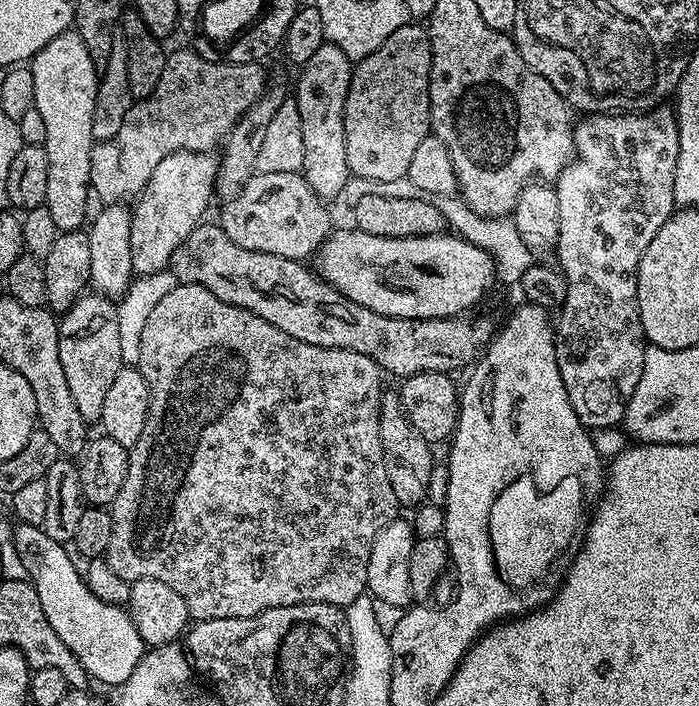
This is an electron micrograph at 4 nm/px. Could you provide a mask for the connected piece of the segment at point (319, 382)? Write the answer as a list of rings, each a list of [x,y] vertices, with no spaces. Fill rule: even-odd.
[[[177,283],[177,286],[176,286],[176,288],[175,288],[175,289],[174,289],[174,290],[170,290],[170,294],[166,294],[166,298],[162,298],[162,302],[158,302],[158,307],[156,307],[156,308],[155,308],[155,310],[153,310],[153,312],[152,312],[152,313],[150,313],[150,318],[149,318],[149,320],[147,320],[147,322],[146,322],[146,326],[145,326],[145,328],[143,328],[143,330],[142,330],[142,343],[141,343],[141,346],[140,346],[140,348],[139,348],[139,349],[138,349],[138,354],[139,354],[139,355],[140,355],[140,357],[139,357],[139,358],[138,358],[138,362],[137,362],[137,363],[136,363],[136,365],[135,365],[135,367],[137,367],[137,368],[139,368],[139,369],[140,369],[140,373],[141,373],[141,374],[142,374],[142,378],[146,378],[146,386],[147,386],[147,387],[148,387],[148,389],[149,389],[149,390],[150,390],[150,410],[149,410],[149,411],[148,411],[148,417],[147,417],[147,418],[146,418],[146,427],[144,427],[144,428],[143,428],[143,429],[142,429],[142,438],[138,438],[138,442],[137,442],[137,443],[136,443],[136,445],[135,445],[135,446],[134,446],[134,447],[133,447],[133,448],[132,448],[132,449],[131,449],[131,450],[130,450],[130,451],[129,451],[129,469],[128,469],[128,471],[127,471],[127,472],[126,472],[126,478],[125,478],[125,482],[124,482],[124,483],[122,483],[122,490],[119,490],[119,491],[118,491],[118,496],[117,496],[117,498],[116,498],[116,500],[115,500],[115,501],[113,501],[113,503],[112,503],[112,504],[111,504],[111,505],[110,505],[110,511],[111,511],[111,513],[112,513],[112,521],[113,521],[113,522],[114,522],[114,534],[113,534],[113,535],[112,535],[112,536],[111,536],[111,537],[110,537],[110,546],[109,546],[109,547],[108,547],[108,550],[107,550],[107,553],[106,553],[106,559],[107,559],[107,562],[108,562],[108,565],[109,565],[109,566],[110,566],[110,570],[115,570],[115,572],[117,572],[117,574],[118,574],[118,575],[119,575],[119,576],[121,576],[121,578],[126,578],[126,579],[127,579],[127,580],[128,580],[128,581],[129,581],[129,582],[131,582],[131,581],[133,581],[133,580],[141,580],[141,579],[142,579],[142,578],[154,578],[154,579],[155,579],[155,580],[157,580],[157,581],[158,581],[158,582],[166,582],[166,586],[170,586],[170,590],[178,590],[178,594],[182,594],[182,598],[183,598],[183,599],[184,599],[184,601],[185,601],[185,602],[186,602],[186,606],[187,606],[187,607],[188,607],[188,615],[189,615],[189,617],[191,617],[191,619],[192,619],[192,620],[193,620],[193,621],[196,621],[196,622],[199,622],[199,621],[201,621],[201,620],[213,620],[213,619],[214,619],[214,618],[246,618],[246,617],[247,617],[247,616],[257,616],[257,615],[258,615],[258,614],[262,614],[262,613],[263,613],[263,612],[265,612],[265,610],[267,610],[267,609],[268,609],[268,608],[281,608],[281,607],[282,607],[282,606],[294,606],[294,605],[295,605],[295,604],[334,604],[334,605],[337,605],[337,606],[347,606],[347,605],[350,605],[350,604],[352,604],[352,603],[353,603],[353,602],[354,602],[354,598],[358,598],[358,597],[359,597],[359,596],[363,596],[363,595],[365,595],[365,592],[366,592],[366,589],[367,589],[367,586],[368,586],[368,579],[367,579],[367,578],[366,578],[366,566],[367,566],[367,565],[368,565],[368,563],[369,563],[369,562],[370,562],[370,546],[374,546],[374,538],[375,538],[375,537],[376,537],[376,535],[377,535],[377,534],[378,534],[378,530],[382,530],[382,526],[386,526],[386,525],[387,525],[387,524],[388,524],[388,523],[389,523],[389,522],[391,522],[391,520],[395,520],[395,519],[397,519],[397,516],[398,516],[398,505],[397,505],[397,502],[396,502],[396,499],[395,499],[395,498],[394,498],[394,490],[393,490],[393,489],[392,489],[392,488],[391,488],[391,486],[390,486],[390,478],[386,478],[386,462],[385,462],[385,461],[384,461],[384,455],[383,455],[383,454],[382,454],[382,438],[381,438],[381,437],[380,437],[380,398],[381,398],[381,395],[382,395],[382,387],[381,387],[381,388],[380,388],[380,379],[382,379],[382,373],[381,373],[381,370],[380,370],[380,367],[379,367],[379,366],[377,366],[377,365],[376,365],[376,363],[375,363],[375,362],[373,362],[373,361],[372,361],[372,360],[371,360],[371,359],[370,359],[370,358],[366,358],[366,354],[354,354],[354,350],[342,350],[342,349],[341,349],[341,348],[323,348],[323,347],[322,347],[322,346],[310,346],[310,342],[298,342],[298,338],[290,338],[290,334],[282,334],[282,330],[278,330],[278,326],[270,326],[270,322],[266,322],[266,321],[265,321],[265,320],[263,320],[263,319],[262,319],[262,318],[258,318],[258,314],[254,314],[254,313],[253,313],[253,312],[251,312],[251,311],[250,311],[250,310],[242,310],[242,309],[241,309],[241,308],[239,308],[239,307],[238,307],[238,306],[234,306],[234,305],[233,305],[233,304],[231,304],[231,303],[230,303],[230,302],[222,302],[222,298],[214,298],[214,294],[210,294],[210,290],[206,290],[206,289],[205,289],[205,288],[203,288],[203,287],[202,287],[202,286],[198,286],[198,285],[197,285],[197,284],[181,284],[181,283]]]

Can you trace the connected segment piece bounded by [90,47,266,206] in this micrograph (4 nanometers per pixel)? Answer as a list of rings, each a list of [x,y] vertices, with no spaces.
[[[180,48],[177,52],[169,51],[162,79],[158,81],[158,86],[154,86],[154,94],[133,103],[132,109],[126,114],[126,122],[122,122],[122,130],[118,130],[114,138],[93,143],[90,154],[90,187],[98,190],[106,206],[127,201],[128,195],[131,197],[142,191],[150,174],[154,174],[154,166],[158,166],[162,158],[175,152],[212,152],[215,144],[217,147],[231,132],[238,118],[246,114],[248,107],[264,95],[266,83],[264,84],[263,63],[230,64],[219,59],[207,60],[207,55],[188,48]]]

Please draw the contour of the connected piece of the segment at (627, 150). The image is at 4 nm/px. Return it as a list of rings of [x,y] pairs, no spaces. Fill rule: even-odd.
[[[661,106],[653,108],[650,112],[643,114],[588,114],[583,117],[584,120],[575,125],[572,137],[576,143],[576,154],[574,162],[566,165],[561,170],[559,176],[554,181],[554,187],[558,194],[558,242],[554,249],[554,256],[560,259],[558,263],[559,271],[564,273],[564,281],[568,283],[568,293],[566,294],[566,302],[563,308],[559,309],[558,316],[560,316],[560,328],[558,324],[558,335],[556,339],[556,361],[558,362],[558,374],[562,374],[562,386],[566,386],[566,394],[570,398],[570,406],[574,406],[574,414],[578,414],[578,418],[583,422],[584,427],[589,430],[598,428],[614,428],[623,421],[626,414],[626,406],[630,402],[630,398],[634,394],[634,386],[638,386],[638,378],[642,378],[642,366],[644,365],[644,350],[646,341],[644,338],[644,331],[642,330],[642,322],[640,321],[640,311],[638,310],[638,282],[636,275],[638,274],[638,262],[642,262],[642,254],[646,254],[646,246],[650,246],[650,242],[654,238],[654,234],[658,234],[660,227],[672,217],[674,209],[677,207],[676,199],[674,198],[674,174],[678,166],[678,154],[680,147],[678,146],[678,122],[676,121],[676,113],[671,107]]]

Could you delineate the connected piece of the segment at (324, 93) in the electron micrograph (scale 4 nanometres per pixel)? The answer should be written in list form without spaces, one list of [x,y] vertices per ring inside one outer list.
[[[325,42],[309,64],[299,69],[294,99],[302,122],[302,175],[305,182],[325,202],[344,192],[350,181],[346,162],[346,134],[344,133],[344,107],[346,94],[352,81],[353,61],[338,46]]]

